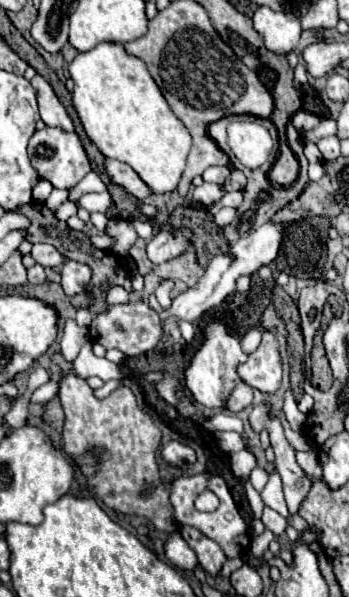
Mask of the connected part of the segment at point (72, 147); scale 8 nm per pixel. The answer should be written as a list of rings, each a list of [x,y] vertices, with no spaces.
[[[44,128],[44,130],[34,132],[34,136],[30,138],[30,144],[28,144],[28,156],[30,156],[30,164],[34,166],[38,176],[42,180],[48,180],[54,188],[68,190],[72,186],[76,186],[90,172],[88,156],[86,156],[76,132],[70,134],[60,128]]]

